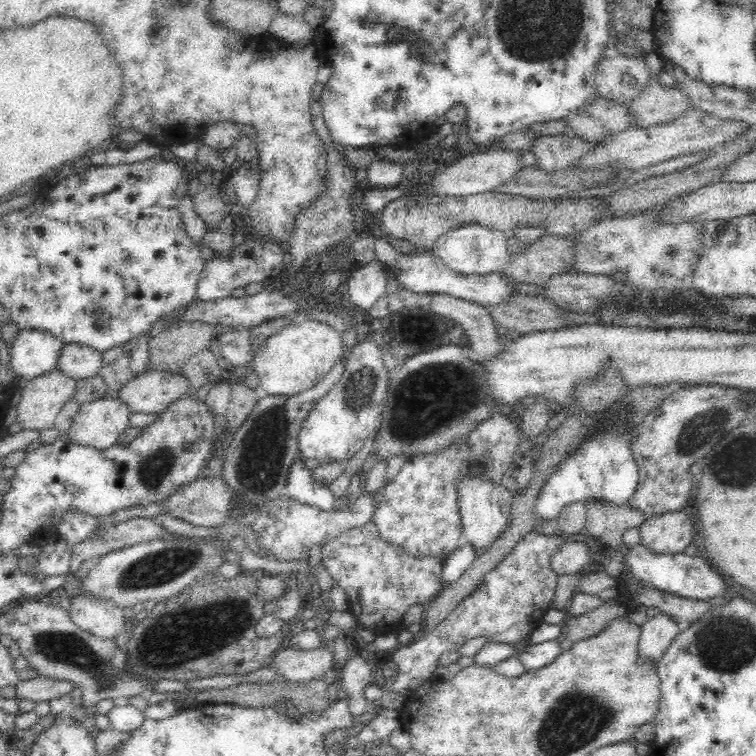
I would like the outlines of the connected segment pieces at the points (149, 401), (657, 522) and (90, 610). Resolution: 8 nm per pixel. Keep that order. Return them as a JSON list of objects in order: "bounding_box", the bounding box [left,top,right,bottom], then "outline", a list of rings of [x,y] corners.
[{"bounding_box":[119,368,192,415],"outline":[[[150,368],[128,381],[119,391],[119,399],[128,405],[132,413],[159,415],[169,404],[190,398],[192,391],[188,379],[182,374]]]},{"bounding_box":[638,512,697,555],"outline":[[[667,512],[645,519],[638,529],[639,542],[656,555],[684,552],[692,542],[693,530],[697,528],[689,513]]]},{"bounding_box":[70,596,126,642],"outline":[[[75,596],[70,610],[75,626],[101,640],[115,642],[126,628],[126,613],[112,602],[97,602],[91,596]]]}]

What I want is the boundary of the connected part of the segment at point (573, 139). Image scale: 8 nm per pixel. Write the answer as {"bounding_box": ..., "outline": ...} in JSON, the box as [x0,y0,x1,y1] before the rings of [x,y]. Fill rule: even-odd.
{"bounding_box":[534,134,596,174],"outline":[[[572,134],[562,136],[543,136],[534,149],[538,157],[538,167],[548,174],[577,166],[586,153],[595,149],[596,143],[590,143]]]}

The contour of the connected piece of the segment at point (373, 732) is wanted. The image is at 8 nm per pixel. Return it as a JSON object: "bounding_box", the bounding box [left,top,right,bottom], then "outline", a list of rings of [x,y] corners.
{"bounding_box":[356,707,402,744],"outline":[[[379,707],[371,715],[371,719],[371,722],[367,726],[364,726],[364,729],[357,734],[356,741],[365,744],[370,742],[380,744],[384,737],[388,737],[390,733],[402,728],[401,714],[396,709]]]}

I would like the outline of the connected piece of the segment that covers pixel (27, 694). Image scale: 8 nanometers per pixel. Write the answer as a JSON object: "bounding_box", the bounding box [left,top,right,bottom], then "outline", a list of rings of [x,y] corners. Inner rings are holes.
{"bounding_box":[15,677,76,702],"outline":[[[34,677],[15,684],[17,699],[46,702],[69,694],[76,686],[69,680]]]}

